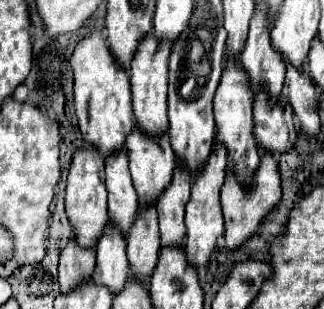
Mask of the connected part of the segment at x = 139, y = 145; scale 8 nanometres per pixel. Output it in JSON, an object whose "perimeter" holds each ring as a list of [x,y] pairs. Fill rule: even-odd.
{"perimeter":[[[139,132],[127,138],[129,170],[133,186],[143,206],[151,206],[171,184],[175,172],[175,154],[169,146],[169,136],[163,140],[143,140]]]}

